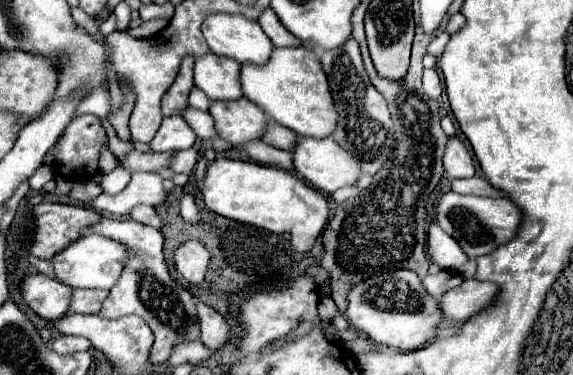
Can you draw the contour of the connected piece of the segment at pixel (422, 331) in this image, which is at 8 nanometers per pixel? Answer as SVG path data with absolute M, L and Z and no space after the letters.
M396 270L392 274L368 278L350 290L348 300L350 304L346 318L350 324L356 330L368 334L370 340L398 350L414 350L430 342L434 338L434 328L442 316L436 298L430 298L430 294L422 290L420 278L410 270Z

